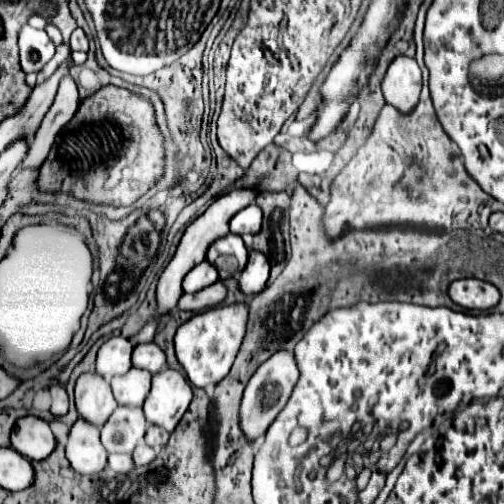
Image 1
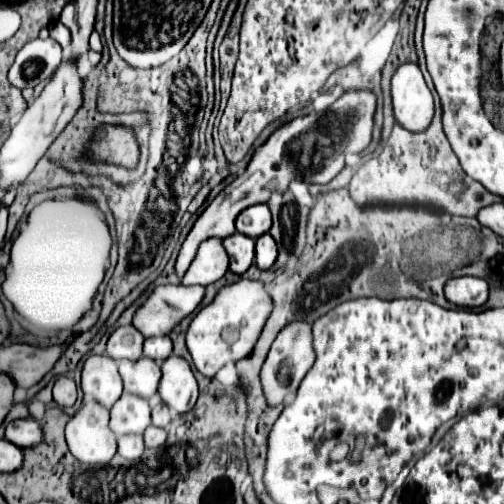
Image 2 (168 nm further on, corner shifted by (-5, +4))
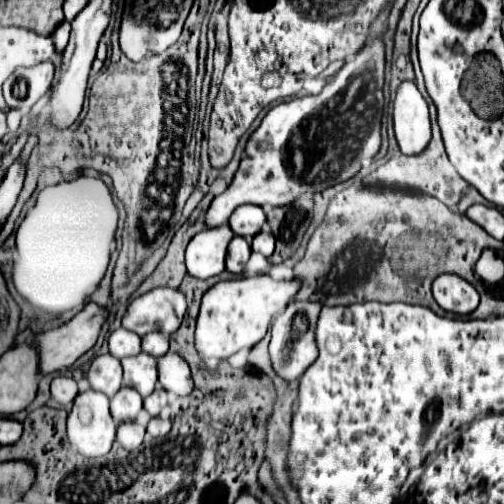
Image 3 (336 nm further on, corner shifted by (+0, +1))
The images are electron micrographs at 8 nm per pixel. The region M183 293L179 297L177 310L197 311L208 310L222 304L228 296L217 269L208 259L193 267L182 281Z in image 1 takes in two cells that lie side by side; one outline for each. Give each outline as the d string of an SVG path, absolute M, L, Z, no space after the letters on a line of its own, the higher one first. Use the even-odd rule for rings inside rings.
M205 259L187 273L186 278L182 281L182 288L187 294L194 294L203 290L204 287L210 287L218 280L220 280L220 275L217 269L208 259Z
M218 280L210 287L204 287L203 290L194 294L183 292L179 297L177 310L202 312L202 310L208 310L208 308L222 304L226 296L228 296L228 289L224 287L222 280Z

